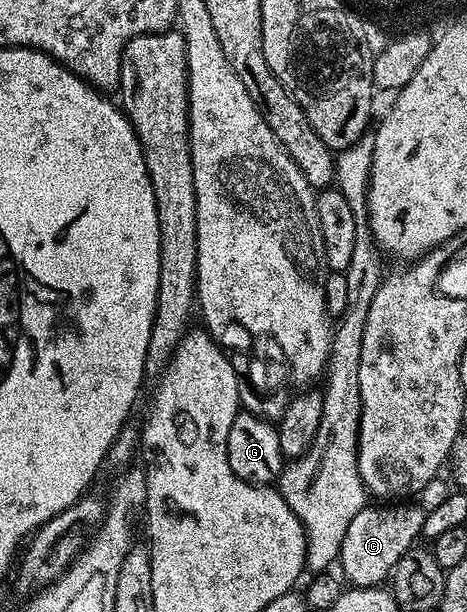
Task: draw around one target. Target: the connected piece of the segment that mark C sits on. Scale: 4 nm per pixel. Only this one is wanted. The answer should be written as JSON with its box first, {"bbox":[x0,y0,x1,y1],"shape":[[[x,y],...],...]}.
{"bbox":[337,503,427,589],"shape":[[[371,503],[349,523],[337,562],[343,568],[342,576],[348,577],[357,589],[373,589],[382,586],[392,576],[395,564],[420,540],[427,514],[418,503]]]}

